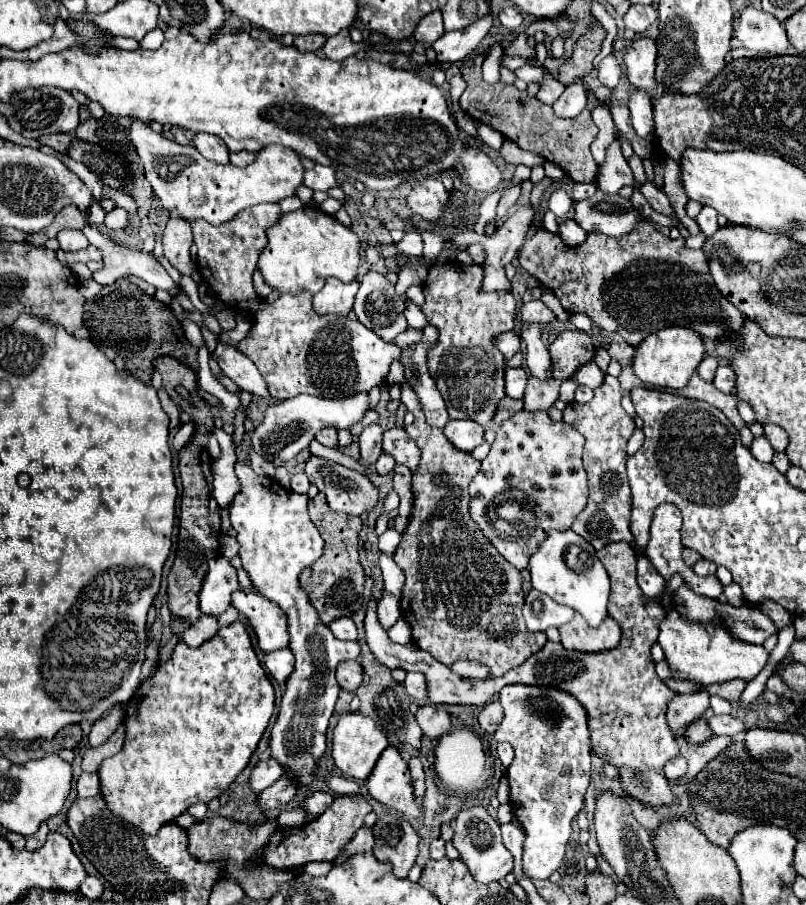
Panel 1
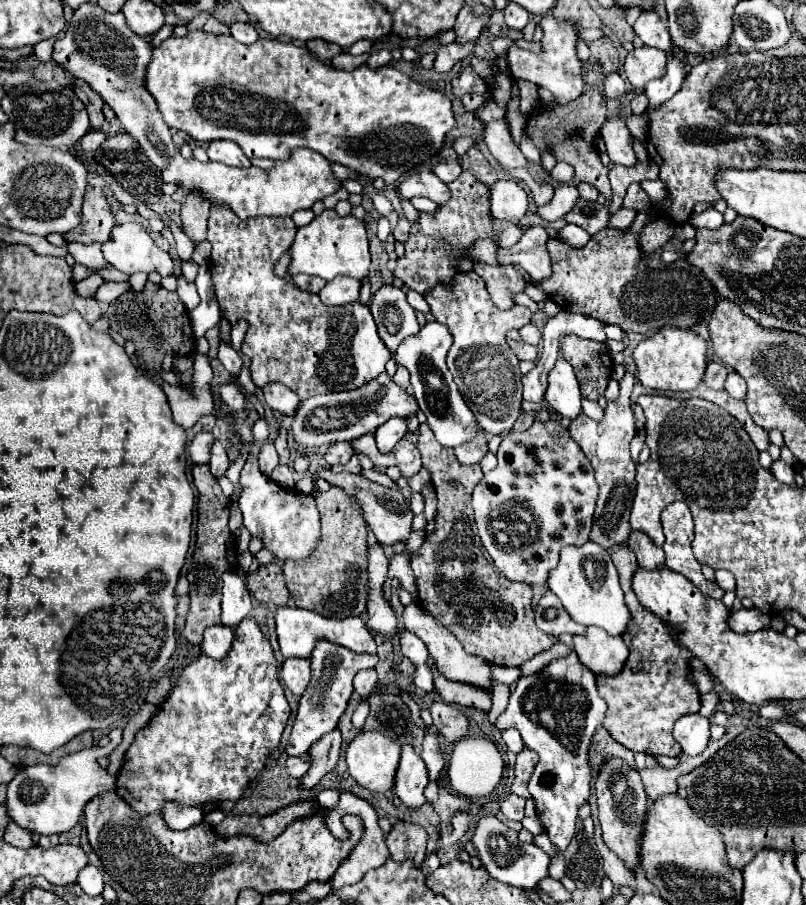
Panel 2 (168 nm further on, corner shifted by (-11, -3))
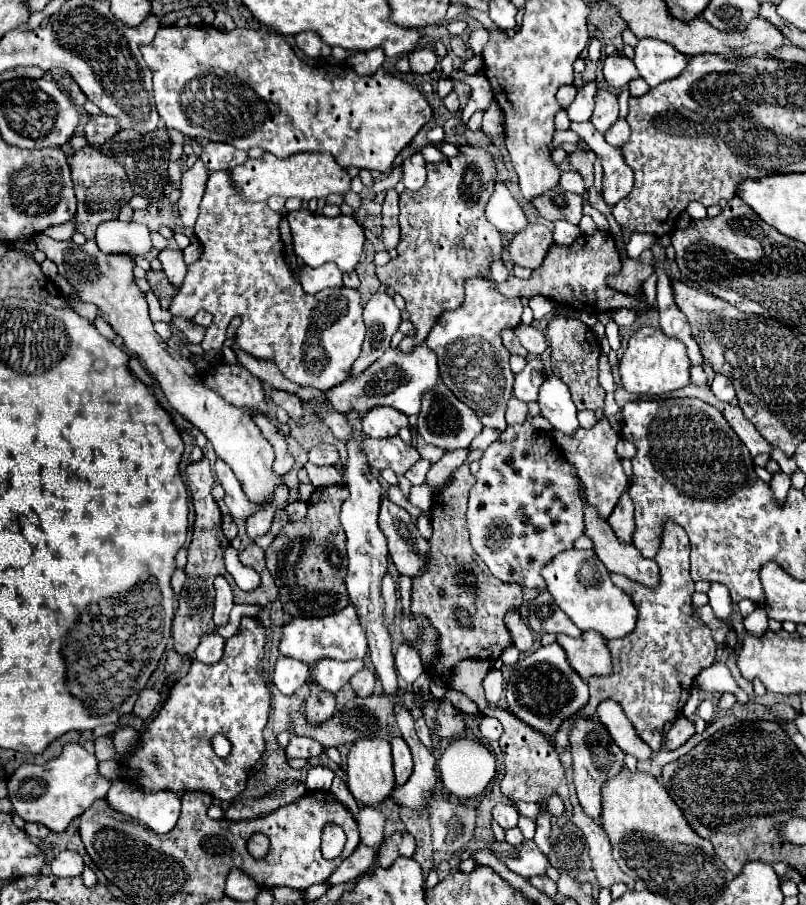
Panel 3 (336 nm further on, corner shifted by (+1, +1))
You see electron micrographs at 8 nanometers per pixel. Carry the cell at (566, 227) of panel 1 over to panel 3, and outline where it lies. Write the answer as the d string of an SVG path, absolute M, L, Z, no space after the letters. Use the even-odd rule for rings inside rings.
M556 222L554 226L554 242L556 244L572 244L580 236L580 228L566 222Z

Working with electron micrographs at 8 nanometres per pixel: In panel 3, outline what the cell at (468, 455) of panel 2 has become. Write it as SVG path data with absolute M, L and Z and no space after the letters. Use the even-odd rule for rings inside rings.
M452 450L452 452L446 452L436 464L432 464L426 474L426 484L430 486L430 490L440 492L452 480L452 472L460 464L464 464L466 456L468 456L468 450Z

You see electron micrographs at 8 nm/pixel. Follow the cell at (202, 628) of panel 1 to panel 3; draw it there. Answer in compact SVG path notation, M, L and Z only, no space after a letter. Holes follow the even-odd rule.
M218 634L204 636L194 652L194 658L204 664L216 664L224 654L224 640Z

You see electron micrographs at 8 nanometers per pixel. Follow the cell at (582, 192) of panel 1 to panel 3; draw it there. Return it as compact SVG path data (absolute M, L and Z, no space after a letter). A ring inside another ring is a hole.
M568 170L568 172L562 172L562 178L560 178L560 186L568 192L576 192L576 194L584 194L586 188L584 188L584 180L578 172L574 170Z

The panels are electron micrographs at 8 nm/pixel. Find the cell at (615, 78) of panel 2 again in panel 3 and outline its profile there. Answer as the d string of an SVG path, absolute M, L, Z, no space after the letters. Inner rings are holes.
M590 82L590 84L580 88L576 100L566 108L568 118L572 122L586 122L586 120L590 120L592 110L594 110L594 94L596 94L596 90L598 90L596 82Z

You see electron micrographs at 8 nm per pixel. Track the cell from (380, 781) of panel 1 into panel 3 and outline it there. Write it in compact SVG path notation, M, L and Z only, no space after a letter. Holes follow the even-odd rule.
M392 738L390 744L392 744L392 756L394 756L396 784L402 786L412 774L412 754L408 744L404 744L404 738Z

